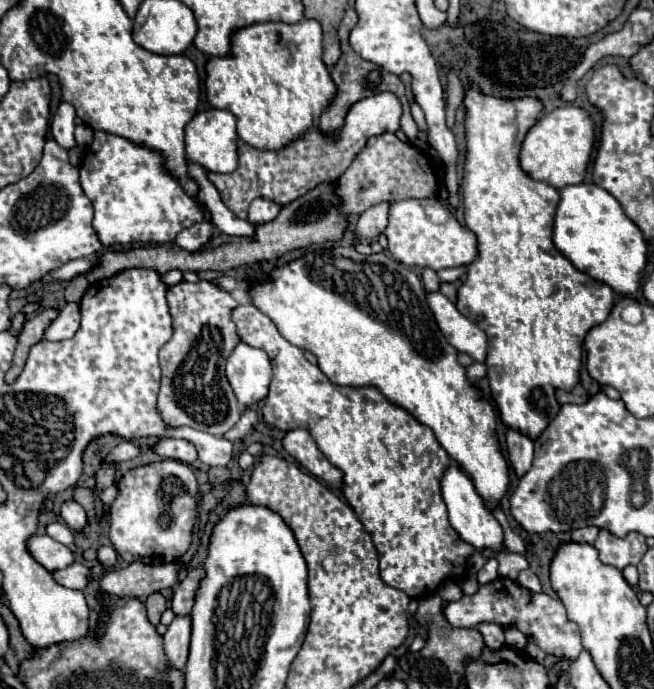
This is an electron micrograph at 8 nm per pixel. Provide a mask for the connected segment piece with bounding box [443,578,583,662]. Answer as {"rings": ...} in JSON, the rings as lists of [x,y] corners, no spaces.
{"rings":[[[499,578],[493,584],[481,586],[473,596],[463,596],[457,602],[447,602],[443,614],[451,626],[459,626],[459,628],[473,628],[479,622],[515,624],[523,634],[533,634],[537,644],[545,652],[557,658],[565,658],[569,662],[573,662],[583,648],[579,626],[567,618],[559,598],[551,598],[547,594],[535,594],[529,600],[527,590],[523,590],[515,580],[509,578]]]}

